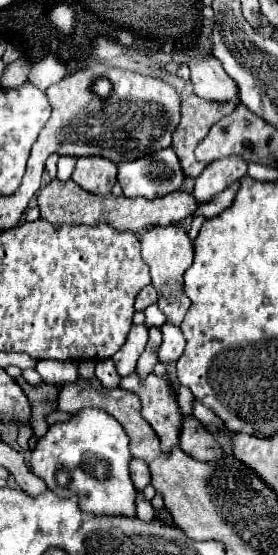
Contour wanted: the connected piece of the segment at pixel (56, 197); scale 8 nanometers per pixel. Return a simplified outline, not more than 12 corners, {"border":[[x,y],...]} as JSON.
{"border":[[75,181],[39,189],[51,225],[147,231],[191,215],[189,193],[95,197]]}

